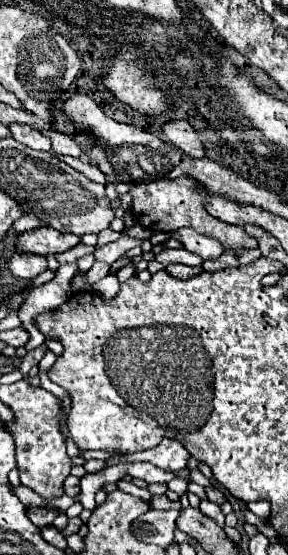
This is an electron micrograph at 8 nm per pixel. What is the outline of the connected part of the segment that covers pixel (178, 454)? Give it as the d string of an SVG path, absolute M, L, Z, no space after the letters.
M163 439L159 443L159 447L153 447L153 449L141 451L141 453L129 453L129 455L115 457L115 459L109 461L109 465L117 463L117 461L149 461L149 463L157 465L159 469L177 473L187 465L187 457L189 457L189 453L179 441Z

